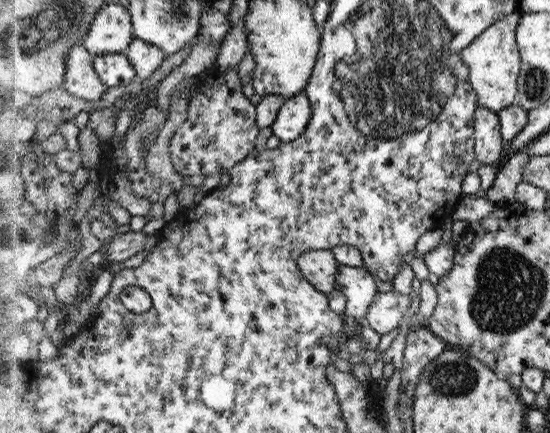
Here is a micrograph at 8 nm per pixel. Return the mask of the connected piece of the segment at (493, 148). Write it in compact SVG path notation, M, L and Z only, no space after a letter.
M478 107L474 127L477 161L482 165L494 165L501 158L505 147L501 138L500 116L496 111Z

